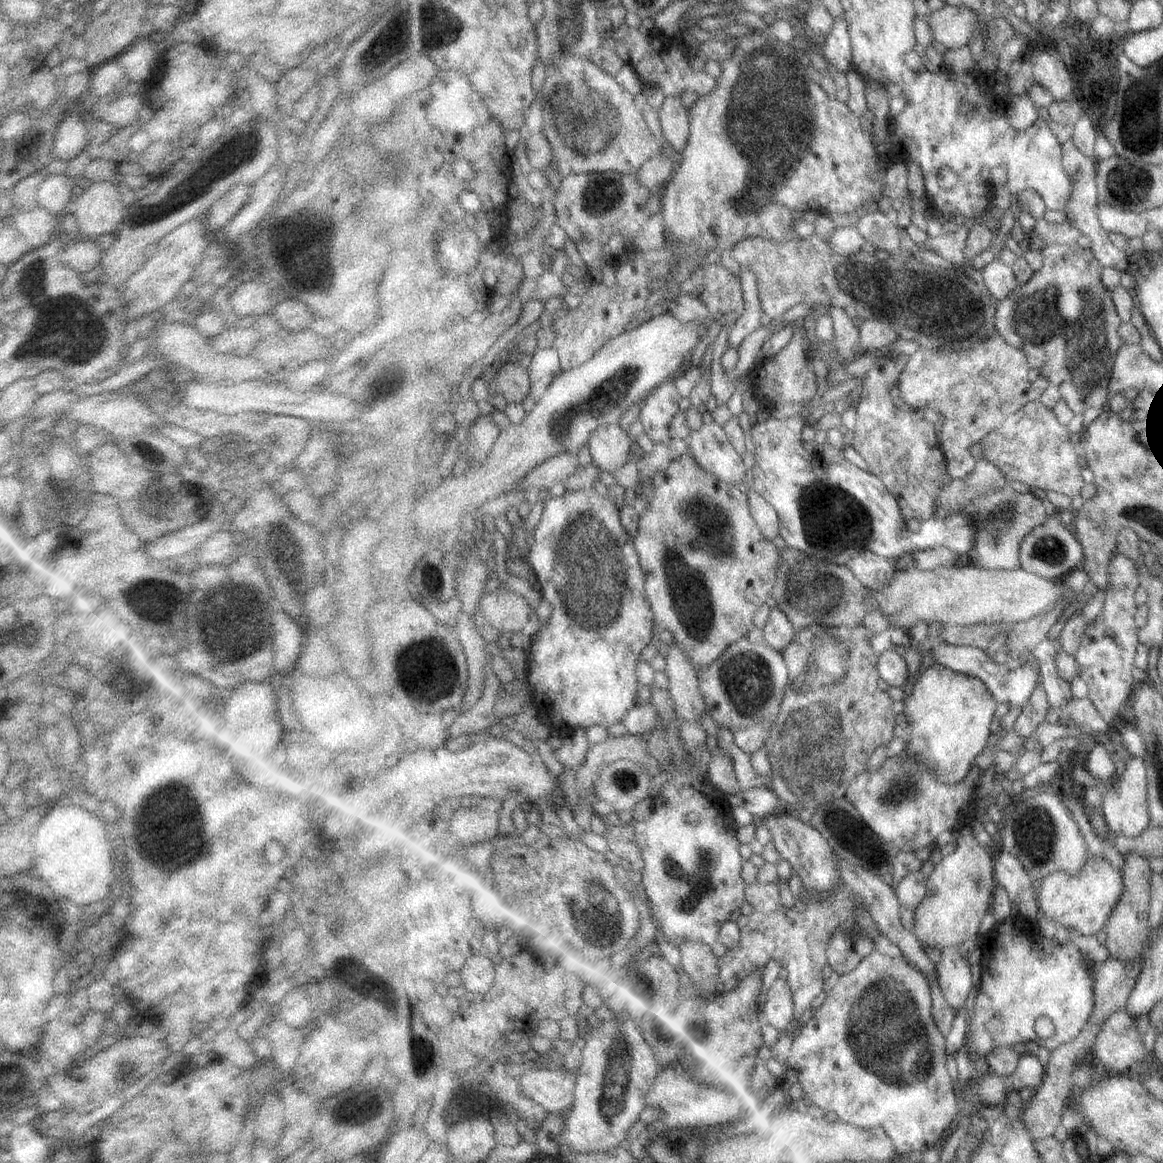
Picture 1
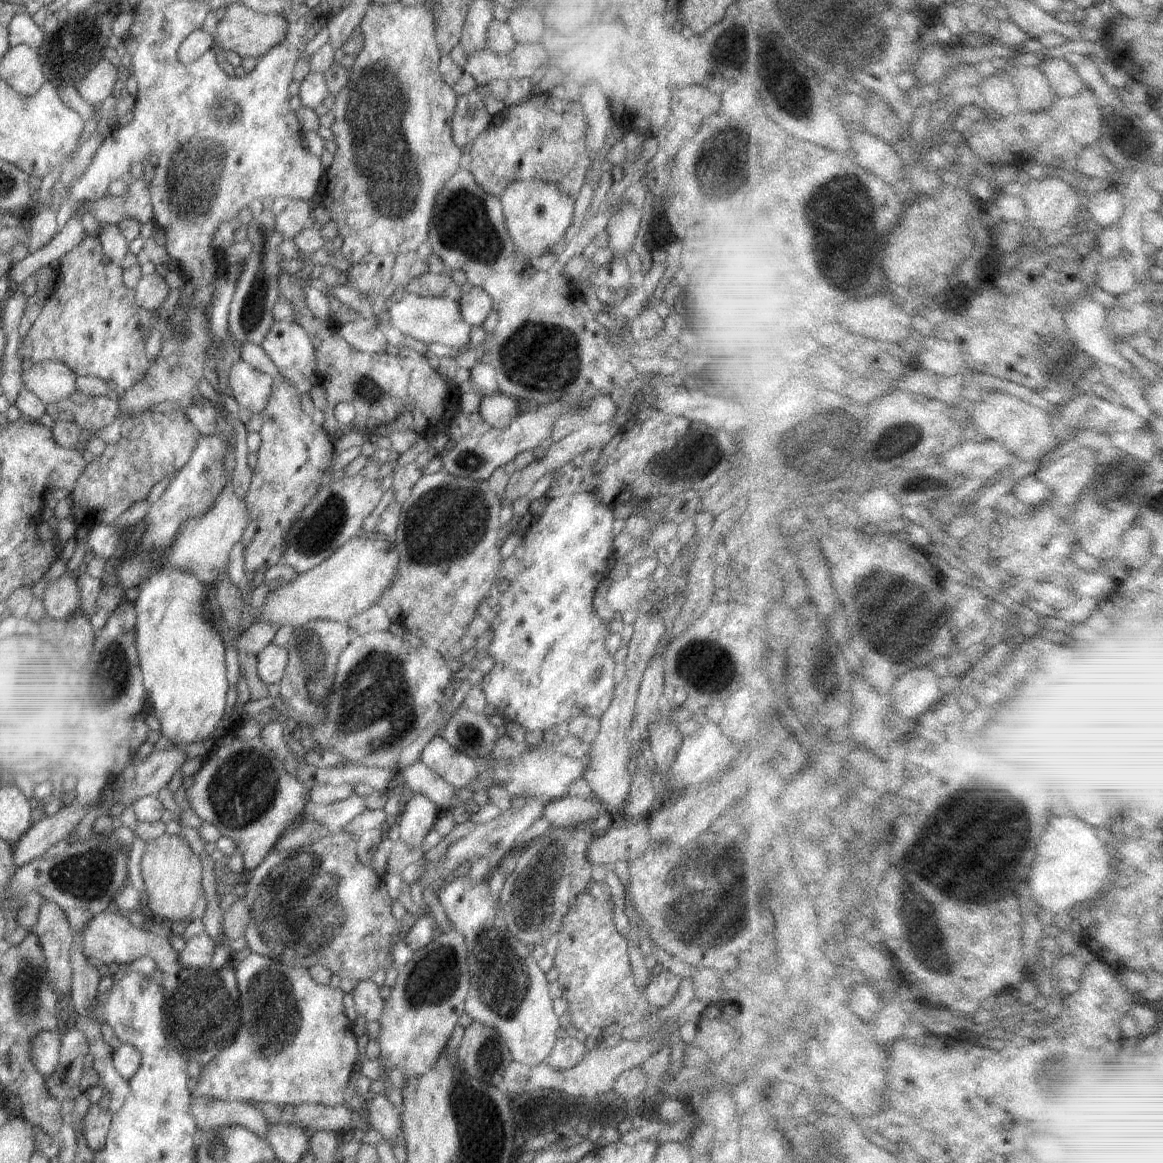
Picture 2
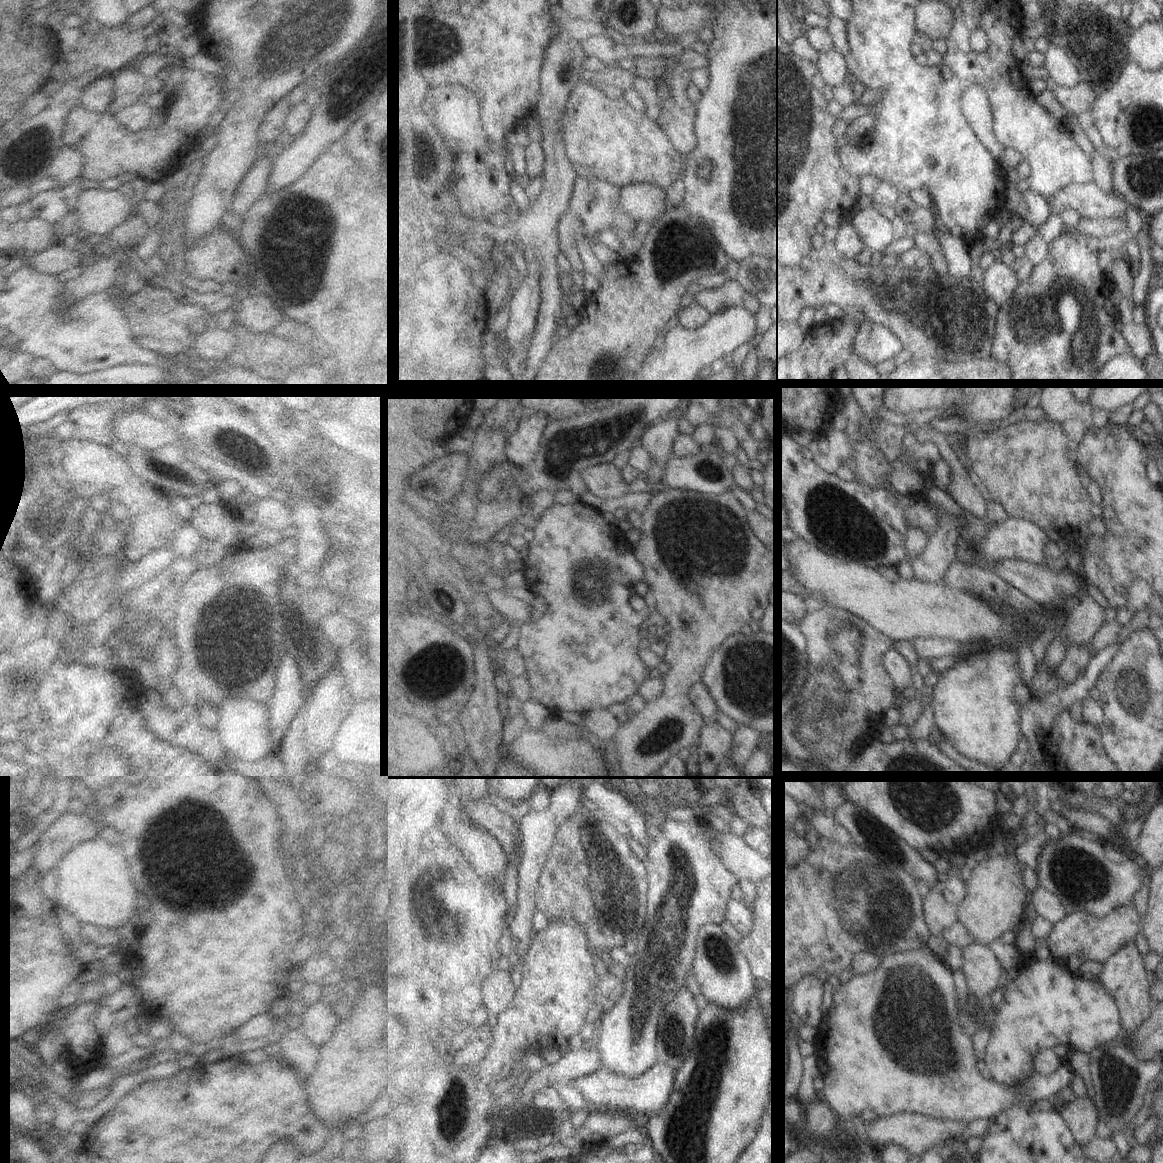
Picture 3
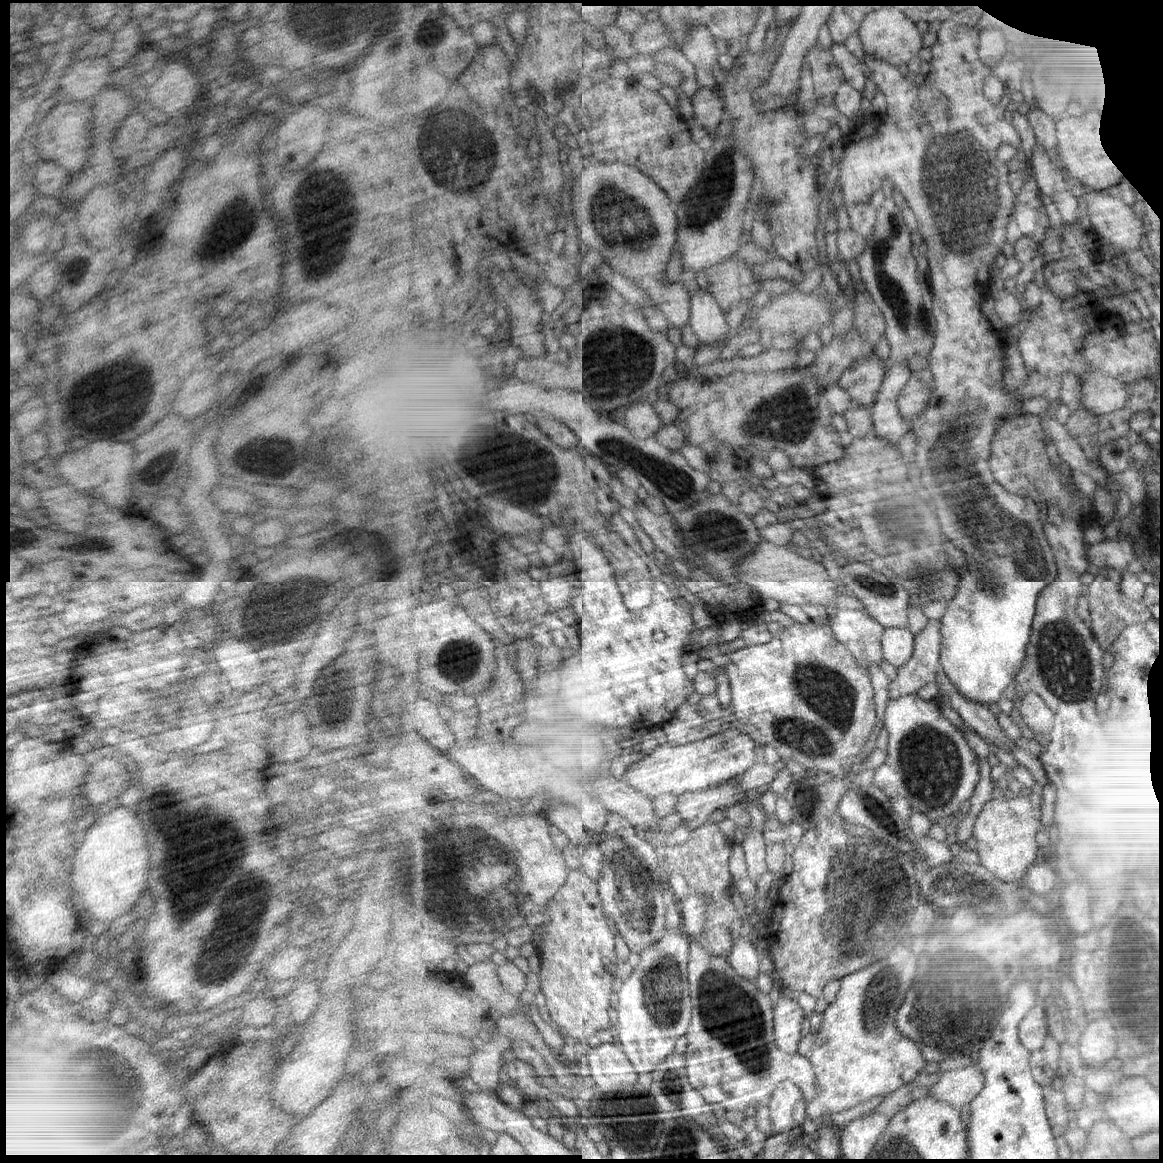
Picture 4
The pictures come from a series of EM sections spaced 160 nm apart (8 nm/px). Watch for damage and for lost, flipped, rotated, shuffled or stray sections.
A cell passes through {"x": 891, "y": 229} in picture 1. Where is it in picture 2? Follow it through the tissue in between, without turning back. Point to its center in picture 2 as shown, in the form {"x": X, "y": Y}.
{"x": 296, "y": 215}

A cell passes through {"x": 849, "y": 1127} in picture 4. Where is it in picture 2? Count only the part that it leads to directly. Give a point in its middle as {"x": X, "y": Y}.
{"x": 289, "y": 1143}

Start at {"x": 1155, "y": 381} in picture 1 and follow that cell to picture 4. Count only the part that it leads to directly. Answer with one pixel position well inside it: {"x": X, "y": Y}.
{"x": 1102, "y": 393}

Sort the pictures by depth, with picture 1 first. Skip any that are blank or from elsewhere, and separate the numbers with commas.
1, 3, 2, 4

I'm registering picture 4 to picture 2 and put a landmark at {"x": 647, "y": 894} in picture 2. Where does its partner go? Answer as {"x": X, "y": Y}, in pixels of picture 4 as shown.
{"x": 522, "y": 882}

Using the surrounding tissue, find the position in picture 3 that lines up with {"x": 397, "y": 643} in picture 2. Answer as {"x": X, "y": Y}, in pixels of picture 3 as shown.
{"x": 755, "y": 642}

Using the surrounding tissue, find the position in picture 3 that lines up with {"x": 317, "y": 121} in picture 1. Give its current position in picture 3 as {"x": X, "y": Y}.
{"x": 303, "y": 136}

